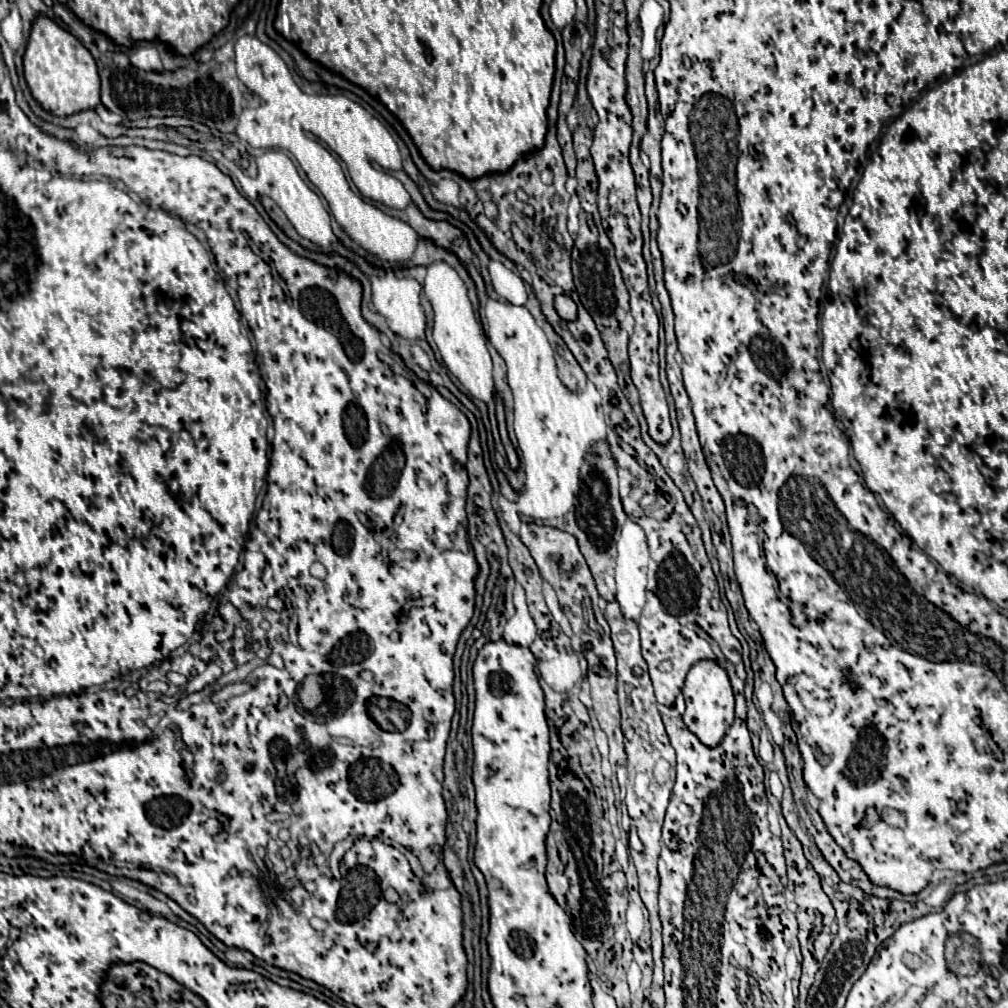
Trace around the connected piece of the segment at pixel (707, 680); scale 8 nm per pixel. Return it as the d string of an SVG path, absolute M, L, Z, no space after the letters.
M699 661L691 667L683 687L687 709L683 713L683 721L687 729L707 747L717 747L725 737L729 725L733 723L733 689L725 669L721 669L715 661Z

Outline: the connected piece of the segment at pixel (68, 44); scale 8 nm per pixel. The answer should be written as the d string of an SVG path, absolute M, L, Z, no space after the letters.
M37 17L31 29L27 51L23 57L25 81L33 99L57 117L73 115L77 111L95 109L99 101L99 75L91 53L65 29L47 17Z

